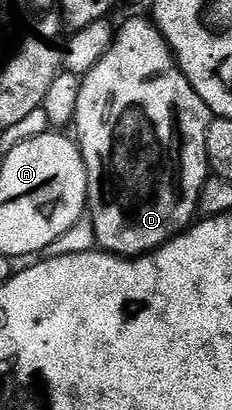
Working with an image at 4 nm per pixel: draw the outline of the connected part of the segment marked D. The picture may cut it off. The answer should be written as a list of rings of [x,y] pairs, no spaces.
[[[137,17],[134,21],[126,23],[122,29],[116,30],[113,44],[101,60],[95,63],[91,72],[81,77],[81,90],[79,91],[79,103],[77,104],[77,116],[75,118],[75,140],[81,150],[81,158],[87,171],[87,217],[93,226],[94,242],[104,252],[113,253],[116,257],[142,257],[145,253],[154,253],[160,245],[165,245],[172,237],[185,232],[194,224],[198,216],[197,200],[206,181],[211,176],[209,156],[207,155],[207,131],[209,125],[215,120],[215,115],[203,103],[203,99],[191,87],[191,83],[181,72],[181,66],[177,64],[169,46],[164,41],[161,33],[152,20]]]

